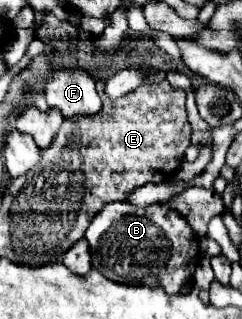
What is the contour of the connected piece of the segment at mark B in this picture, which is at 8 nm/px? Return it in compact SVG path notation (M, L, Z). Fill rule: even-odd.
M130 201L108 203L96 217L92 217L86 229L86 241L90 245L92 267L100 269L104 277L124 285L148 285L164 287L170 295L180 293L182 285L192 281L194 269L200 259L198 237L188 221L168 205L156 205L138 209Z

